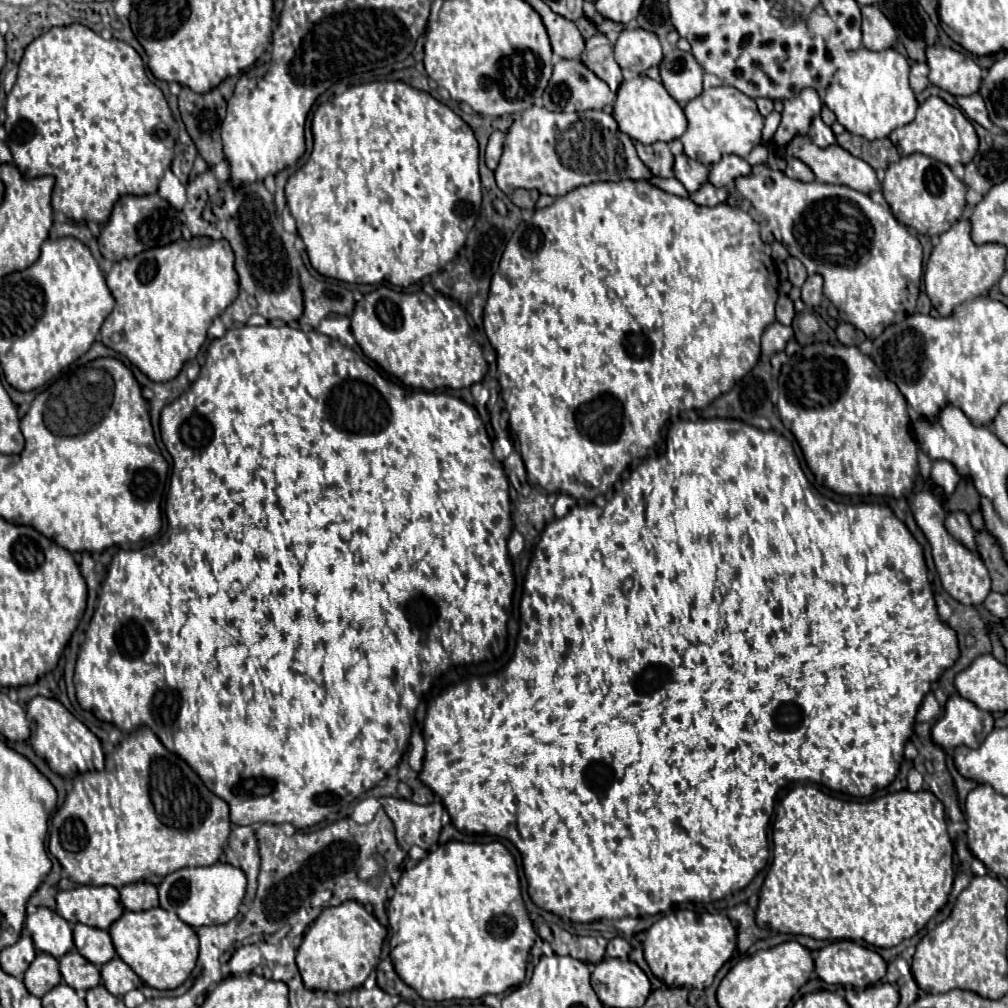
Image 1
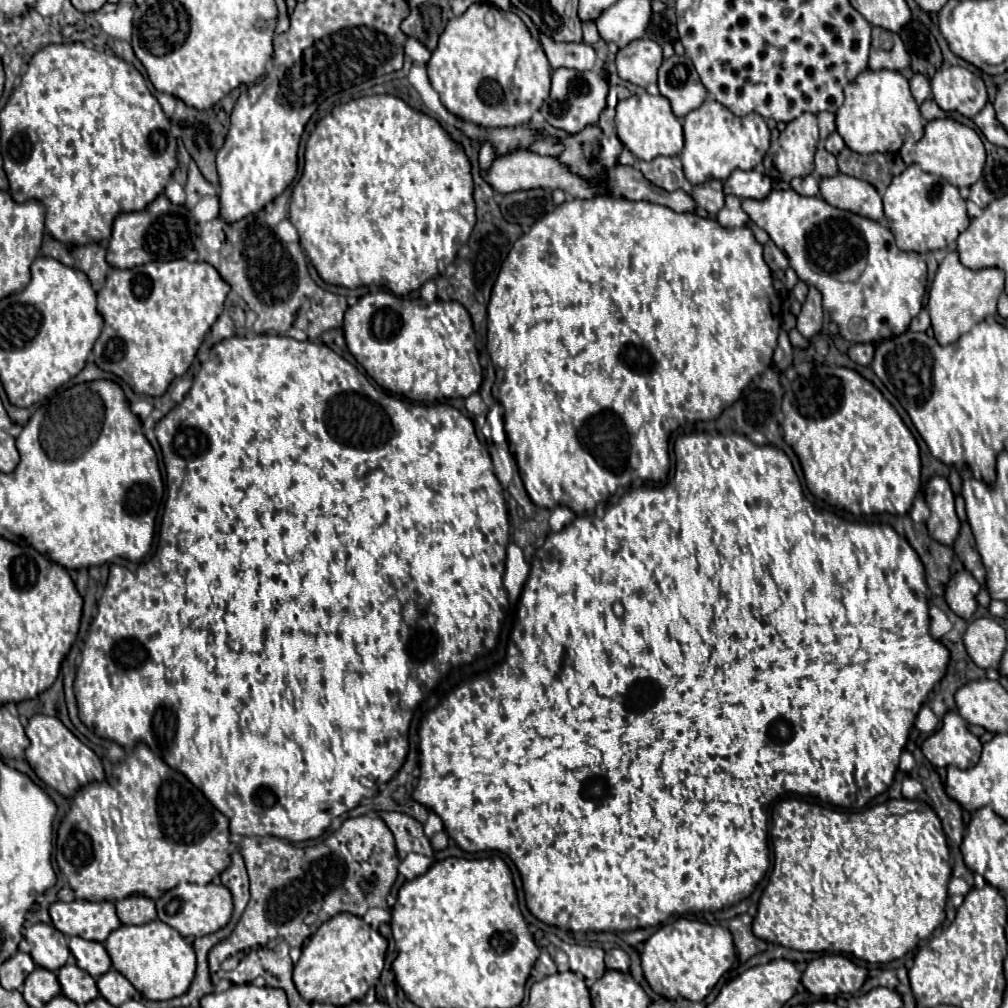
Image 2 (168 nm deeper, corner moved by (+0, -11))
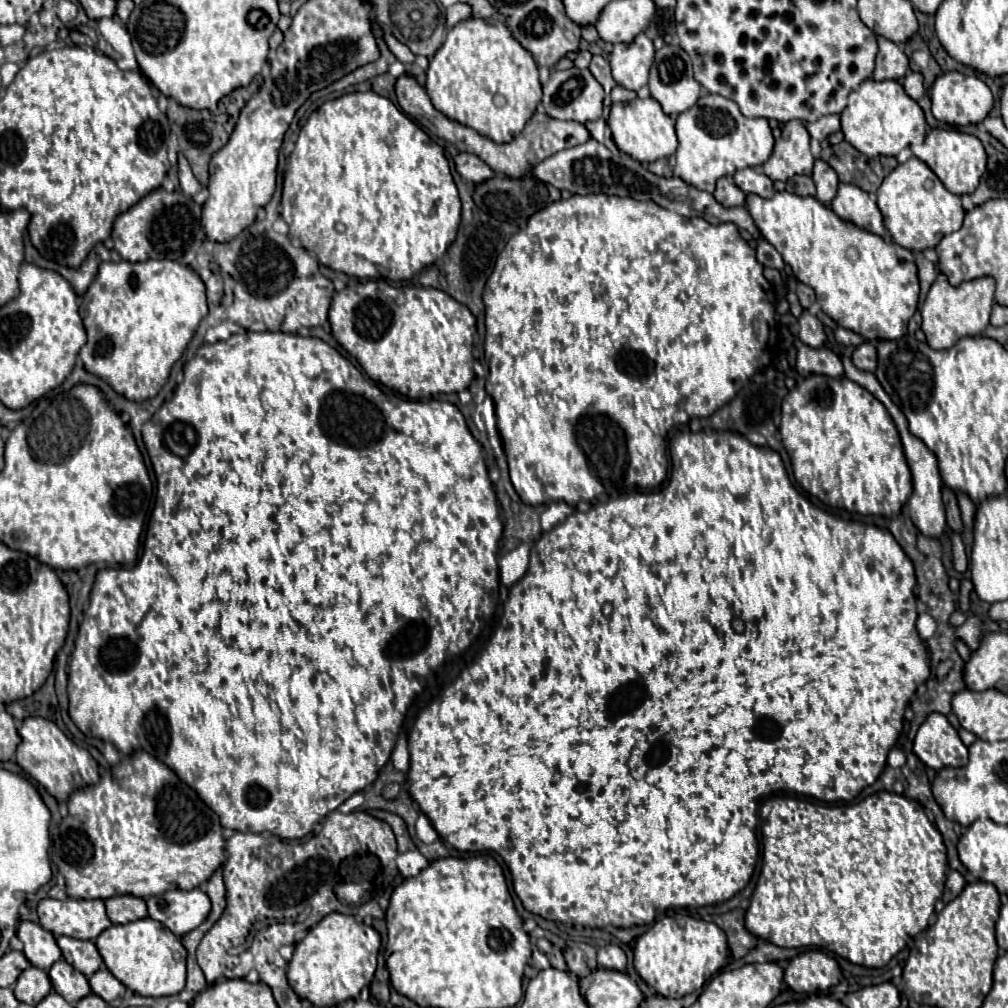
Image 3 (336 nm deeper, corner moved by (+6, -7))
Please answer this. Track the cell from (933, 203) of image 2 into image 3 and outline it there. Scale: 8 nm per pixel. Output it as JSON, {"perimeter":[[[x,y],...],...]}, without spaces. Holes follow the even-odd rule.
{"perimeter":[[[910,157],[906,163],[898,165],[880,185],[876,193],[878,209],[882,211],[884,225],[888,227],[892,239],[910,251],[934,249],[944,235],[958,231],[962,227],[964,209],[960,197],[950,193],[942,181],[934,175],[934,171],[920,161],[918,157]]]}

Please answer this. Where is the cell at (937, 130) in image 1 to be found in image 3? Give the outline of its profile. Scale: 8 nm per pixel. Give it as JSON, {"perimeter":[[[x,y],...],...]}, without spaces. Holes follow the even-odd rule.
{"perimeter":[[[930,129],[922,147],[914,149],[914,155],[922,159],[954,195],[974,193],[982,173],[986,171],[986,151],[978,137],[960,133],[956,129]]]}

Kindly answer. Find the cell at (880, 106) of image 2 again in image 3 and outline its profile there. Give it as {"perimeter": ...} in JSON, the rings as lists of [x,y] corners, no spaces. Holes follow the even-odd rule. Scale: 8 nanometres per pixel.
{"perimeter":[[[866,79],[856,91],[848,97],[848,107],[842,111],[842,131],[846,141],[868,157],[896,157],[906,149],[914,139],[924,139],[926,135],[926,117],[920,105],[910,99],[904,87],[898,81],[874,81]]]}

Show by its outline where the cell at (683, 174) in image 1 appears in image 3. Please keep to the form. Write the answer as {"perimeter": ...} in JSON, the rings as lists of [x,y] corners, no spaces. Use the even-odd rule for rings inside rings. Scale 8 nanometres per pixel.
{"perimeter":[[[722,177],[716,183],[716,191],[714,197],[724,205],[724,207],[736,207],[736,205],[746,205],[746,193],[742,189],[738,189],[732,181],[732,177]]]}

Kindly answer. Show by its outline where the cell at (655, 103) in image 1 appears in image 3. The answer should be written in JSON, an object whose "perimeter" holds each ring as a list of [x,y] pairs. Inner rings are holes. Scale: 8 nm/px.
{"perimeter":[[[652,97],[648,99],[634,99],[628,103],[614,103],[610,109],[608,125],[612,129],[612,139],[620,151],[634,157],[640,163],[650,163],[662,157],[670,157],[676,147],[678,139],[674,133],[674,121],[662,111],[660,103]]]}

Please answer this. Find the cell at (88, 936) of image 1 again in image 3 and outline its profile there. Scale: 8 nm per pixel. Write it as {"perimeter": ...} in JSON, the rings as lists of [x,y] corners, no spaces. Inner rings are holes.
{"perimeter":[[[58,937],[56,943],[62,949],[62,957],[68,961],[68,953],[70,953],[72,965],[86,977],[90,977],[94,971],[102,967],[102,957],[92,941],[82,941],[74,937]]]}

